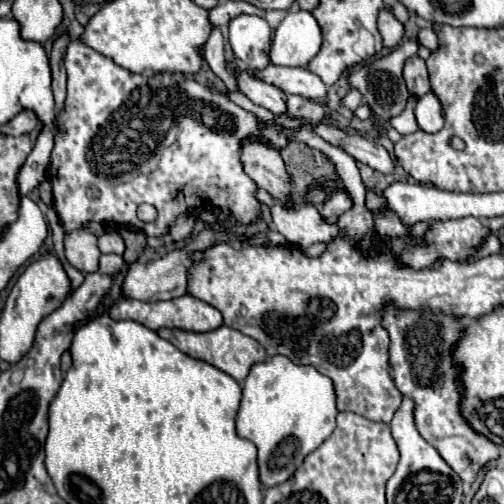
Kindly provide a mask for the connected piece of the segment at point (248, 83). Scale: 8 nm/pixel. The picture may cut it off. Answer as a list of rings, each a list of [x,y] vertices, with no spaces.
[[[246,70],[236,74],[236,80],[238,80],[242,94],[246,94],[254,104],[268,108],[274,114],[286,114],[286,110],[288,110],[286,94],[280,88],[250,76]]]

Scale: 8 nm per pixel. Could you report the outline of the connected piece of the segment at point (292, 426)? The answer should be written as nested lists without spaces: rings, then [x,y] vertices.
[[[272,356],[252,366],[242,386],[236,432],[258,448],[258,470],[264,490],[290,480],[304,458],[330,438],[336,428],[336,414],[332,380],[316,372],[316,368],[296,366],[284,356]]]

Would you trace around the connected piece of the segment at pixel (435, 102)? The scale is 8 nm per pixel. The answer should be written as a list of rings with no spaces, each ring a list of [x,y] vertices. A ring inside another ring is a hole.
[[[428,92],[426,96],[418,98],[418,104],[416,104],[416,120],[418,120],[418,126],[424,130],[424,132],[438,132],[442,126],[444,126],[444,114],[442,114],[442,104],[440,100]]]

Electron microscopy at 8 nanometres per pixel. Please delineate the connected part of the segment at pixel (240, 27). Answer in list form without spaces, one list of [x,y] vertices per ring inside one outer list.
[[[238,16],[230,22],[228,42],[236,58],[248,68],[262,70],[270,64],[270,26],[262,16]]]

